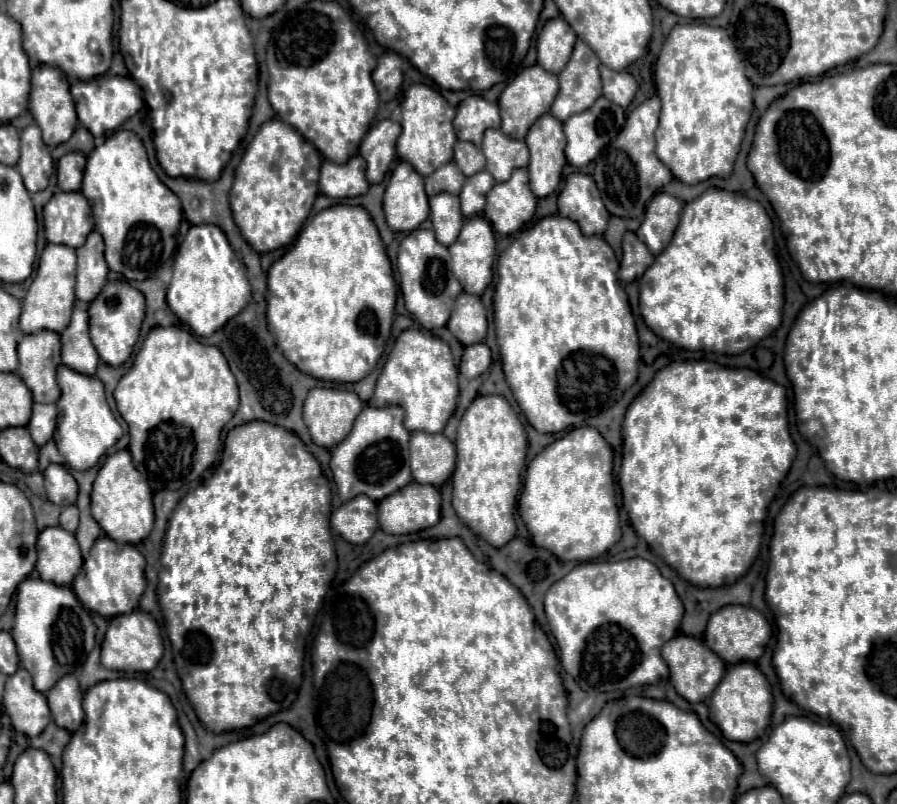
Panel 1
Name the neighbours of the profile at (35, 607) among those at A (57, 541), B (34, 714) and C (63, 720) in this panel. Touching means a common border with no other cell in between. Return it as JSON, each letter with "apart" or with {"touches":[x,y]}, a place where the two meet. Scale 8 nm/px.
{"A":{"touches":[53,581]},"B":{"touches":[32,680]},"C":{"touches":[59,679]}}

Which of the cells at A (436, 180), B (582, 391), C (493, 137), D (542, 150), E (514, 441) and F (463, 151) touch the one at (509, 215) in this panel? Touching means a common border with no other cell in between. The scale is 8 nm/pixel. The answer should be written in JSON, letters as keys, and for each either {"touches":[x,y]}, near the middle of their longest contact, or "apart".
{"A":"apart","B":{"touches":[521,228]},"C":{"touches":[511,174]},"D":{"touches":[529,184]},"E":"apart","F":"apart"}

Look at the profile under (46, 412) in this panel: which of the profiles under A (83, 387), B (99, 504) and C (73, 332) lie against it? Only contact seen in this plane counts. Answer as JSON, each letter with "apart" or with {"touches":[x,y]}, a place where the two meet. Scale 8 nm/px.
{"A":{"touches":[55,421]},"B":"apart","C":"apart"}

